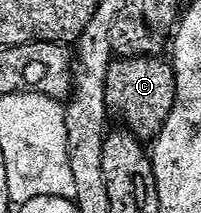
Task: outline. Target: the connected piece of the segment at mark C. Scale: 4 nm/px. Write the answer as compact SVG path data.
M136 55L133 58L113 57L106 68L104 99L109 111L121 118L123 125L141 140L151 139L170 116L176 95L176 77L167 57Z

